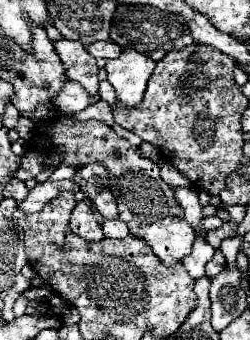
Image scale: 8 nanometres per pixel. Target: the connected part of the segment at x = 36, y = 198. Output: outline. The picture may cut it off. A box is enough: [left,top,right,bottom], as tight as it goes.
[19,181,79,215]

